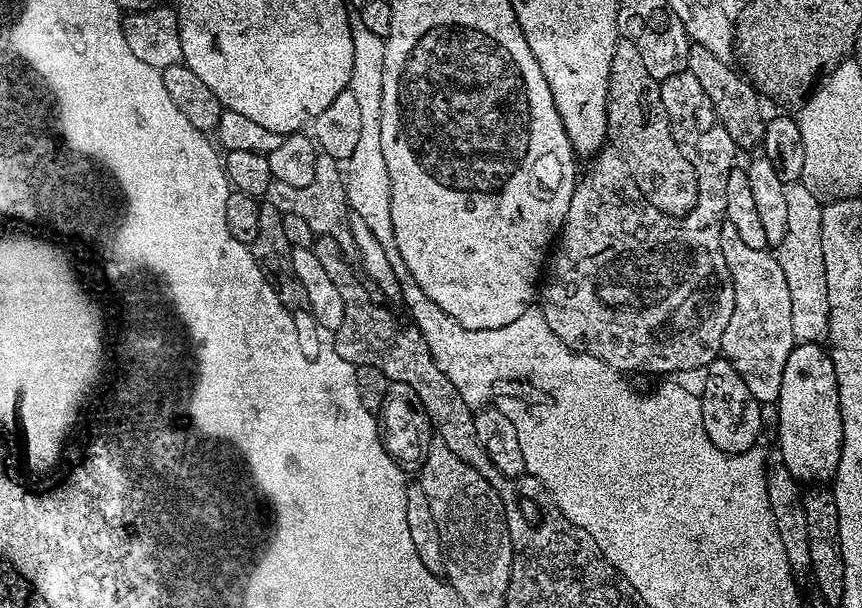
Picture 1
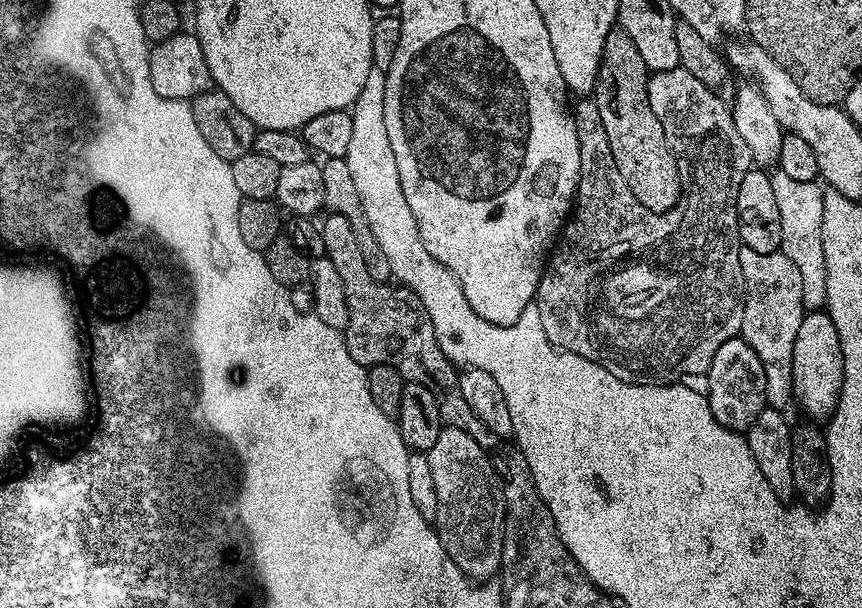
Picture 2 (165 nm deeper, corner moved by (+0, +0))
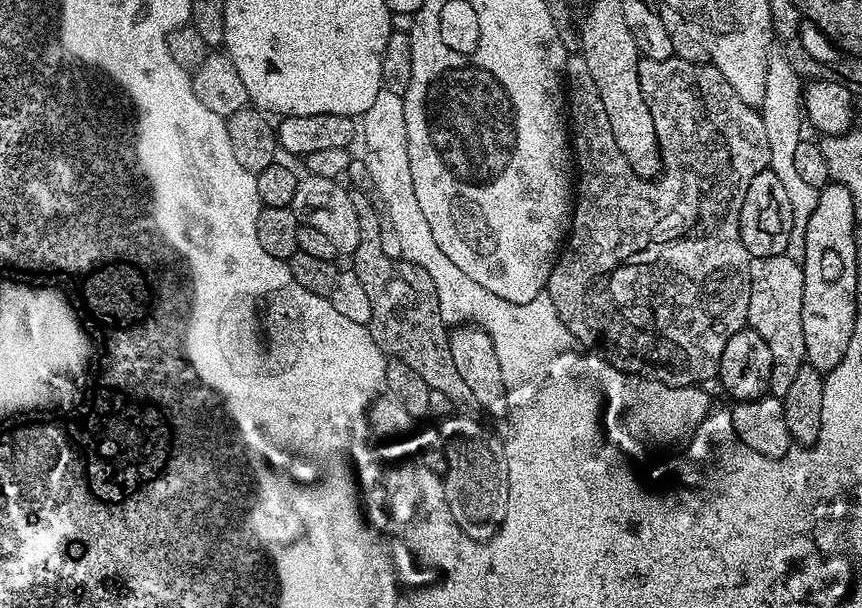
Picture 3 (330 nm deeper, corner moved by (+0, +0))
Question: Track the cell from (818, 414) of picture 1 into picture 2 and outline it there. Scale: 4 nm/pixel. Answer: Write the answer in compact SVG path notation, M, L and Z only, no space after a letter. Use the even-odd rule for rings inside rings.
M812 310L802 318L802 326L798 326L798 338L794 338L794 386L793 401L805 412L805 417L816 422L824 422L836 411L840 401L840 387L844 381L844 355L838 338L838 330L834 330L834 322L827 311Z

